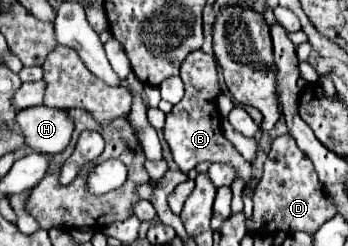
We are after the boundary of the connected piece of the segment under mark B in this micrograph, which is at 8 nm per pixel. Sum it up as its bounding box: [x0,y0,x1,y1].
[164,51,252,187]

